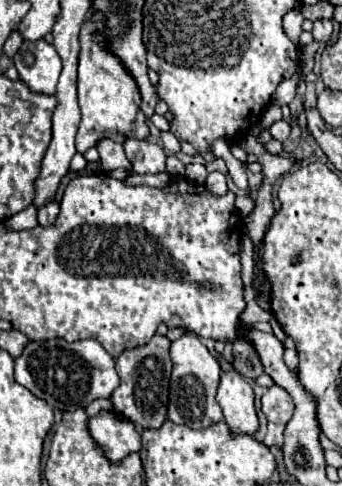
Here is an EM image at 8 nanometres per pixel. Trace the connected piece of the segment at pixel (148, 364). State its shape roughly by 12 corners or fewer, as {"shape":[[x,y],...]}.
{"shape":[[171,341],[125,349],[113,409],[137,427],[167,419]]}

